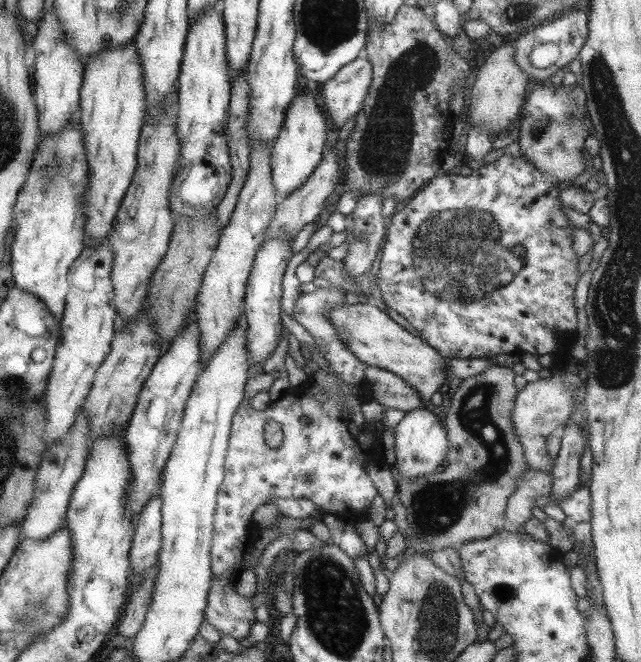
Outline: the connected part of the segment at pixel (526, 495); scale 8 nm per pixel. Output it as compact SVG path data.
M527 470L521 480L519 480L516 490L509 496L506 503L505 518L507 518L508 526L510 527L507 532L511 533L523 533L522 527L529 518L533 518L530 513L530 509L533 507L534 500L540 496L550 494L551 482L549 474L543 474L543 472L535 472L533 470Z

